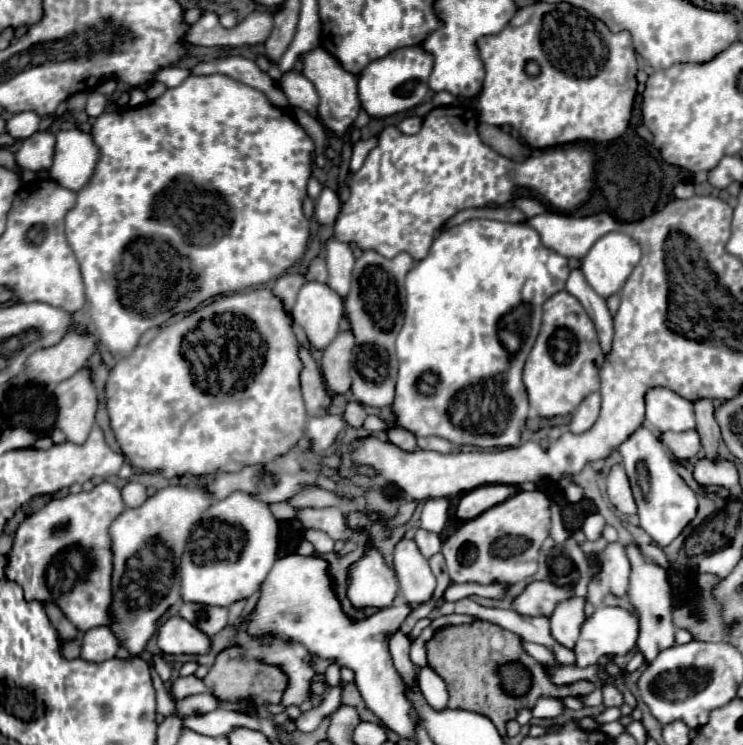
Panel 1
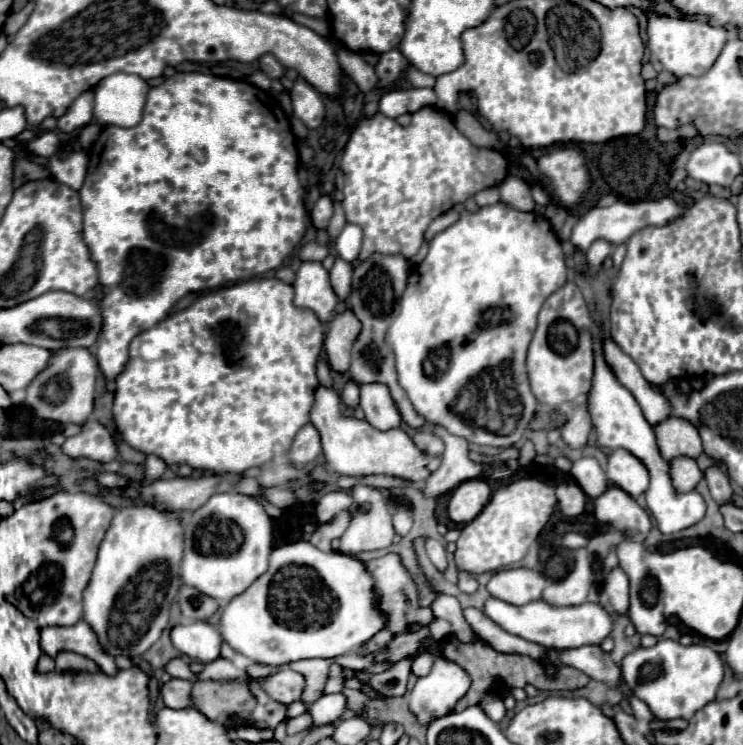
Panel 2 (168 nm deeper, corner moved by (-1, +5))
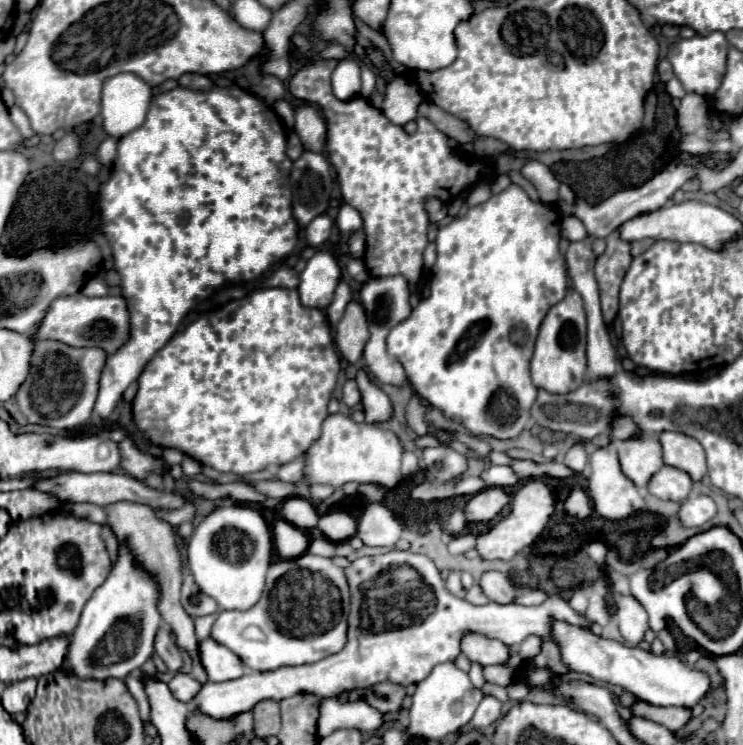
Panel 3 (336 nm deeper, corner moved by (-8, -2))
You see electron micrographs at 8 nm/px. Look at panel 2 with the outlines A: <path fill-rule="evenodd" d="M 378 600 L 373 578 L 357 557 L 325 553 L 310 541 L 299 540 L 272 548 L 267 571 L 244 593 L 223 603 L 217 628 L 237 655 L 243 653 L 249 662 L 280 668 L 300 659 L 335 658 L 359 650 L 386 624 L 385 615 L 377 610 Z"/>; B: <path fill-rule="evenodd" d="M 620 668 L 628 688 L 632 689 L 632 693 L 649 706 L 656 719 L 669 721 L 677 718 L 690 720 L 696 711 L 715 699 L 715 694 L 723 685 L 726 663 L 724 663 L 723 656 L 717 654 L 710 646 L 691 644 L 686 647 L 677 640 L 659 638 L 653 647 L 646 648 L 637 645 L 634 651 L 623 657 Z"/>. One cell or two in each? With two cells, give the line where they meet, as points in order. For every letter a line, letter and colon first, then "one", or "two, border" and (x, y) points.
A: one
B: one

